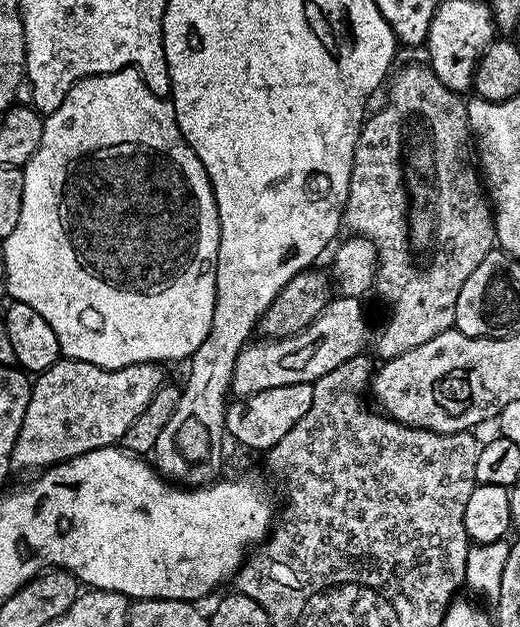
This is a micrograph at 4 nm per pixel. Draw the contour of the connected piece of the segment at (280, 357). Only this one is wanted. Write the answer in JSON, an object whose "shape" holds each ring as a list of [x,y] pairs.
{"shape":[[[341,297],[329,300],[324,312],[315,317],[301,333],[295,333],[293,337],[281,337],[279,339],[260,339],[260,342],[249,343],[238,355],[234,363],[234,375],[232,376],[231,396],[239,399],[249,397],[258,391],[270,391],[270,387],[286,387],[294,383],[311,383],[322,379],[326,371],[334,371],[334,367],[342,367],[350,359],[361,356],[365,352],[364,344],[369,344],[368,317],[364,314],[361,298]]]}

